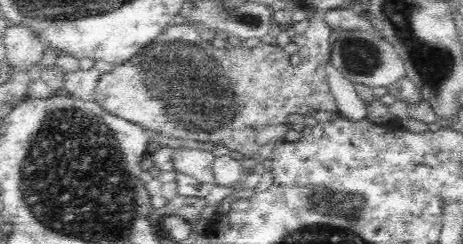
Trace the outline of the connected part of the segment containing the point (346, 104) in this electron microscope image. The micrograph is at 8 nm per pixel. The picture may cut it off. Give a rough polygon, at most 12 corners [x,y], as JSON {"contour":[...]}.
{"contour":[[329,65],[329,87],[337,111],[347,118],[366,116],[368,106],[354,84]]}

